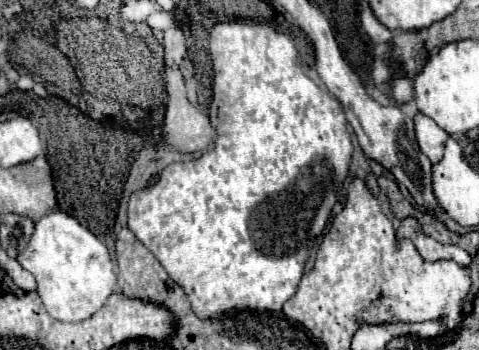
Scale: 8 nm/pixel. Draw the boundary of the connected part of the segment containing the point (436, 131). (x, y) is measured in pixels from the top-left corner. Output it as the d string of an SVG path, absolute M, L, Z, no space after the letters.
M416 114L414 116L414 134L416 134L416 142L420 146L420 150L434 162L442 158L444 152L444 142L448 138L448 134L436 126L434 120L430 120L424 114Z

